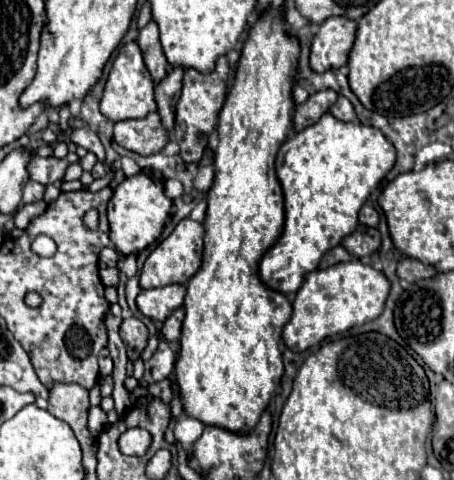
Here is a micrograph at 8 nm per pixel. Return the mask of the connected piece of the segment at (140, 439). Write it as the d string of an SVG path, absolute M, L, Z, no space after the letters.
M133 427L133 429L127 429L121 437L119 437L119 451L123 455L135 455L135 457L141 457L147 453L151 445L151 433L141 429L141 427Z

